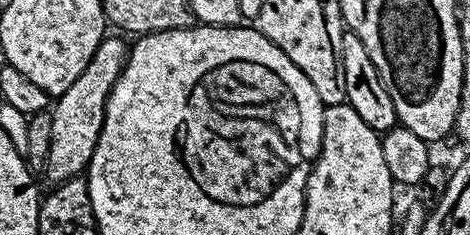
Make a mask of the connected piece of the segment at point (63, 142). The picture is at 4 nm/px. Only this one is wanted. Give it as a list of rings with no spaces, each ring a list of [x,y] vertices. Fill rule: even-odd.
[[[103,38],[101,45],[92,53],[92,61],[84,65],[84,73],[68,85],[63,95],[53,100],[50,116],[52,117],[52,145],[48,147],[48,161],[44,178],[50,185],[57,185],[79,178],[89,168],[96,141],[106,116],[106,102],[126,65],[128,43],[122,39]]]

